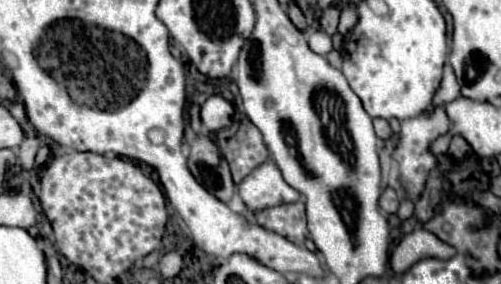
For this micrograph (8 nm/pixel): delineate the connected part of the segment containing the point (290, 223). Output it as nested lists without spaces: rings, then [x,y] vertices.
[[[298,200],[292,204],[280,204],[274,208],[264,208],[256,212],[254,218],[260,226],[288,238],[296,246],[304,246],[304,240],[308,236],[304,200]]]

